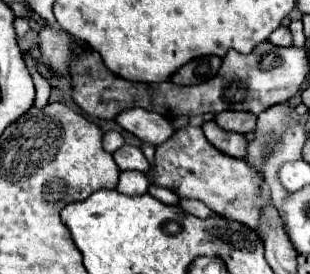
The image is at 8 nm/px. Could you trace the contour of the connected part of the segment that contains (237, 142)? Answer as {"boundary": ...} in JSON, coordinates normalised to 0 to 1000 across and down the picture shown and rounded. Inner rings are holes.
{"boundary":[[[661,442],[655,449],[655,485],[668,500],[668,515],[681,529],[694,529],[706,551],[765,573],[765,580],[790,580],[797,573],[797,500],[777,485],[745,485],[745,478],[719,478],[694,442]]]}

